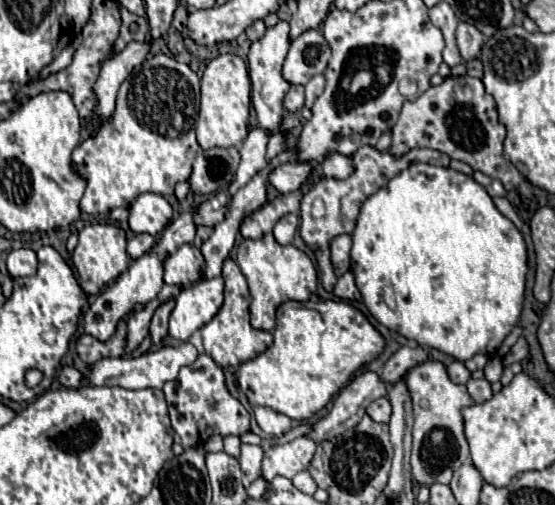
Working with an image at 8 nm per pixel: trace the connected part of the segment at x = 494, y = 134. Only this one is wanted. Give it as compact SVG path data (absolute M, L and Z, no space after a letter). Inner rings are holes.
M448 76L440 86L428 88L422 96L402 106L400 118L392 128L390 154L398 158L398 154L406 154L406 150L412 148L432 148L500 180L506 190L514 190L522 182L522 176L516 166L502 156L504 136L506 128L498 122L496 102L486 94L482 80L472 76Z

